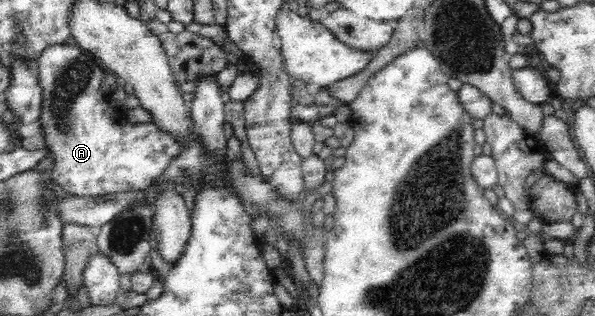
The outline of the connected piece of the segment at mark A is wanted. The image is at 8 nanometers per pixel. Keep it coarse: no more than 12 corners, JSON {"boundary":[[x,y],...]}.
{"boundary":[[79,46],[38,55],[40,127],[68,196],[146,189],[179,136],[135,128]]}

